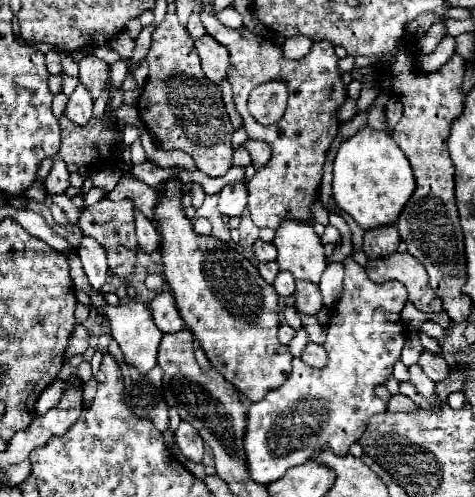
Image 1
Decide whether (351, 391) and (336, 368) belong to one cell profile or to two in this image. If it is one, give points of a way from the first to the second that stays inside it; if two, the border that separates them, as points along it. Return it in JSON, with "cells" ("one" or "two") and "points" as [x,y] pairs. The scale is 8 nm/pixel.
{"cells":"one","points":[[344,380]]}

